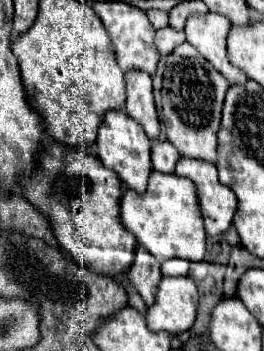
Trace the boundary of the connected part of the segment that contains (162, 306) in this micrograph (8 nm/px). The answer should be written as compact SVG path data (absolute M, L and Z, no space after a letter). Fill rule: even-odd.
M164 277L156 303L148 309L146 321L150 331L178 335L192 329L198 309L198 289L190 277Z

